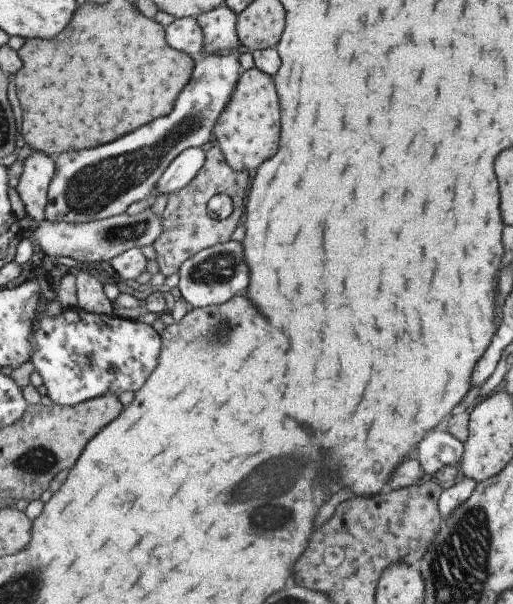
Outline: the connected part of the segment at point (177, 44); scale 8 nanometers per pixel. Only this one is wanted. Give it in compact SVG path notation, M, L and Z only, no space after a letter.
M194 17L176 18L165 26L167 43L176 50L188 53L194 61L202 58L204 33Z

